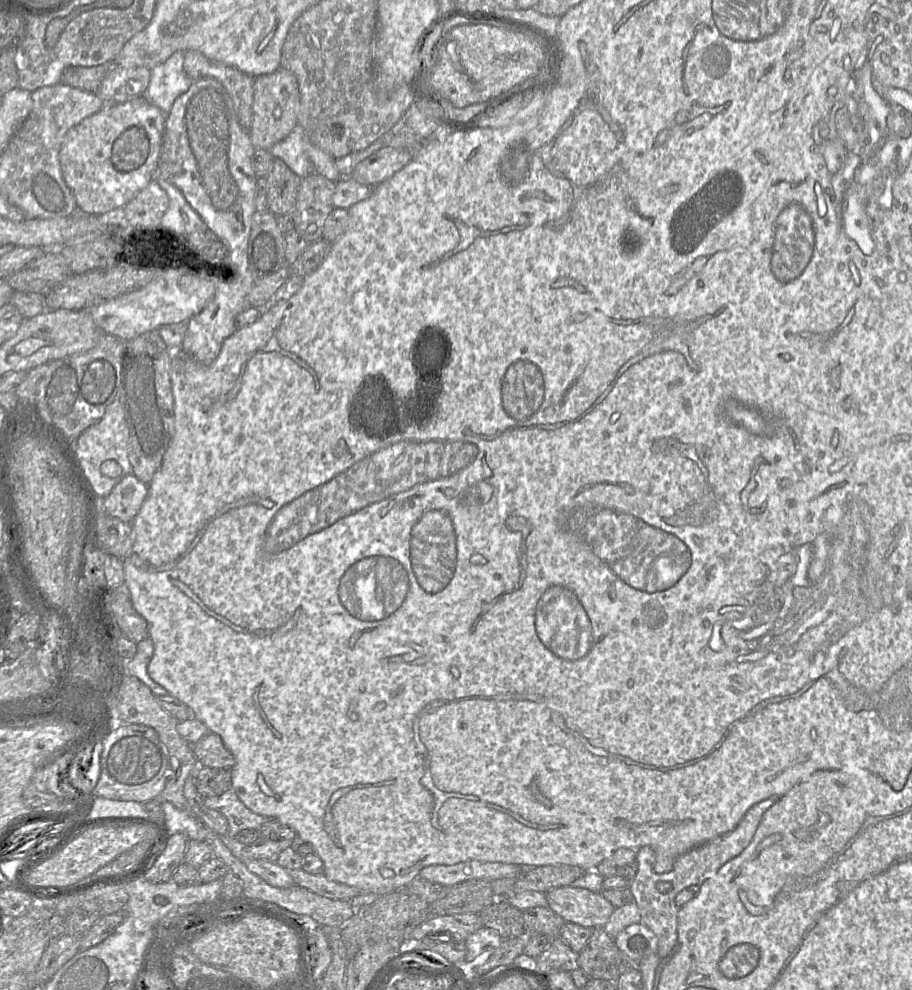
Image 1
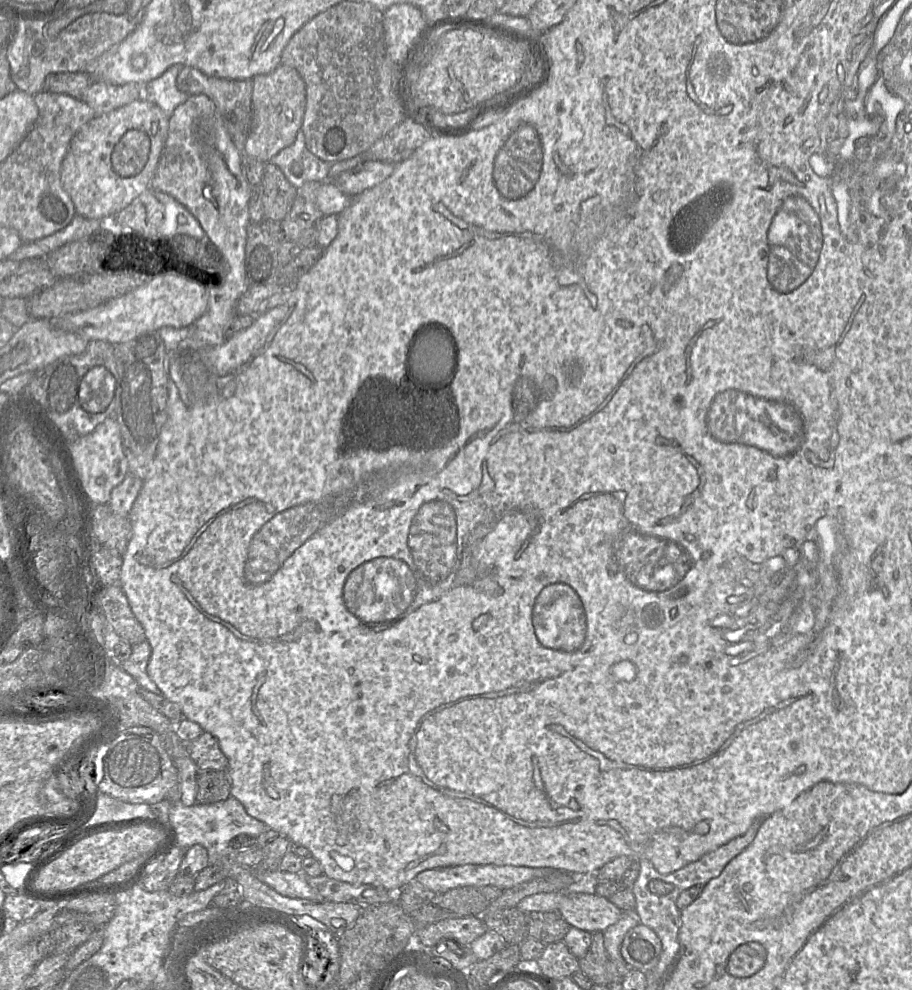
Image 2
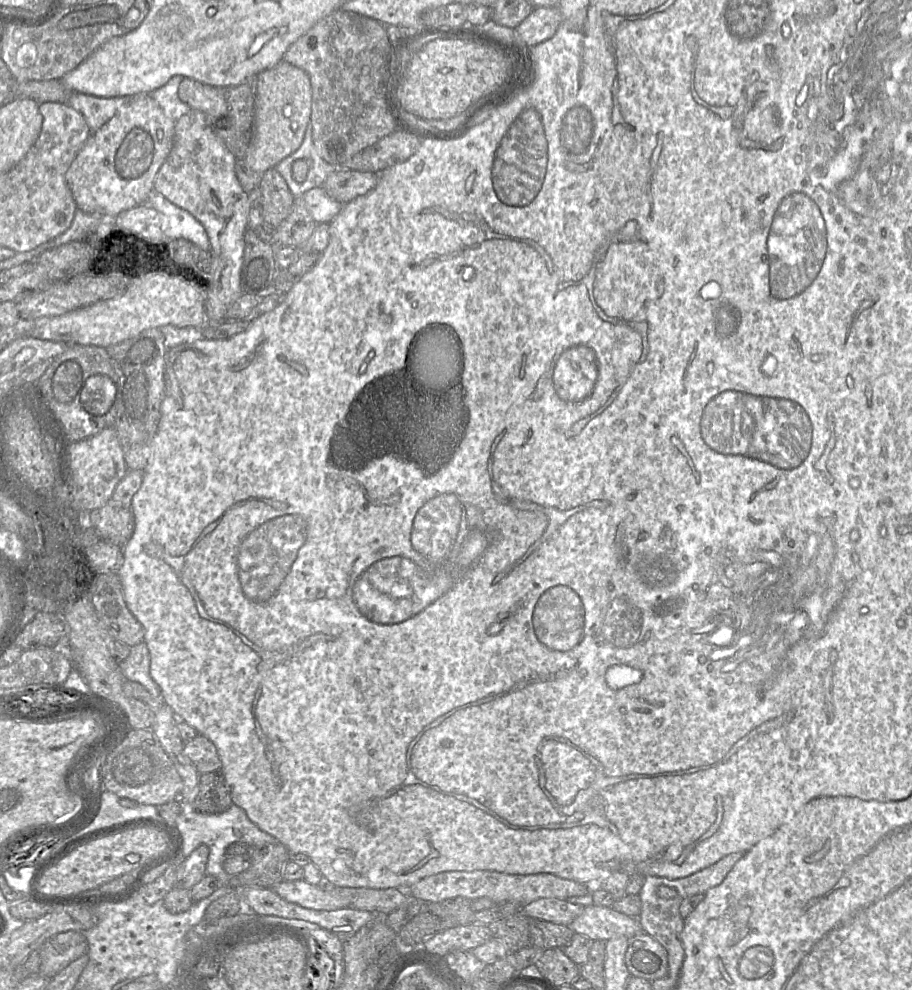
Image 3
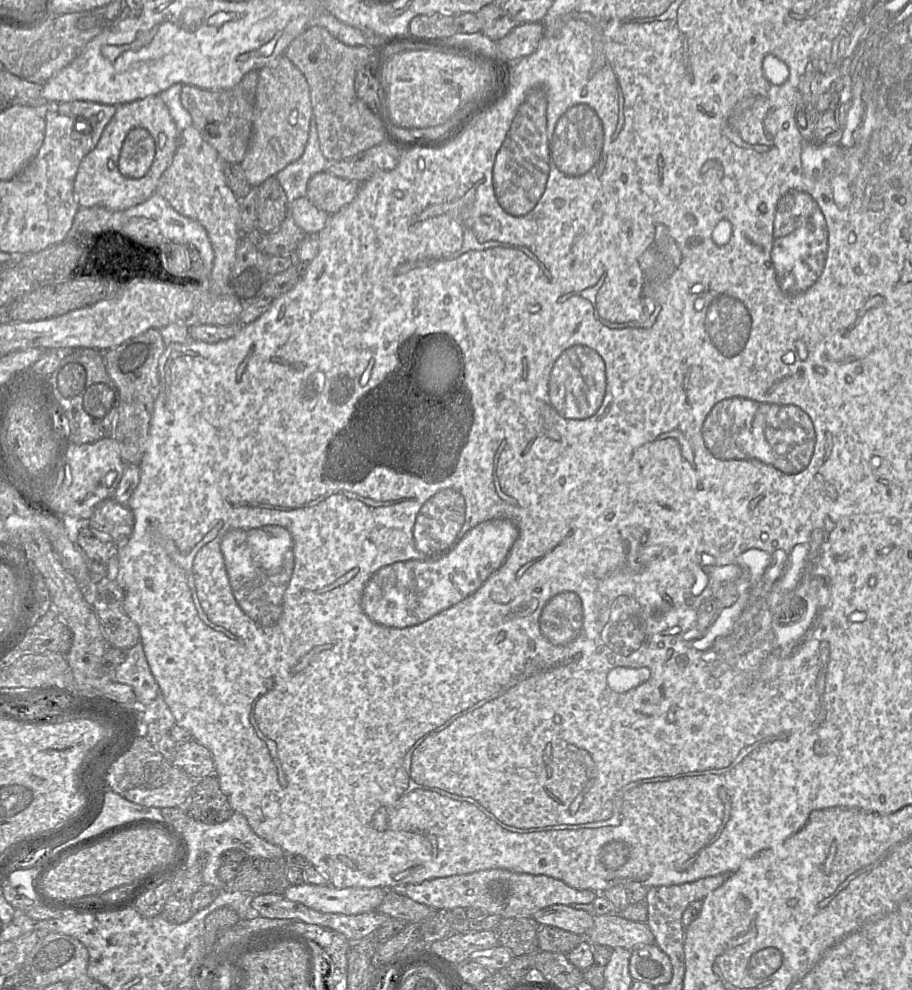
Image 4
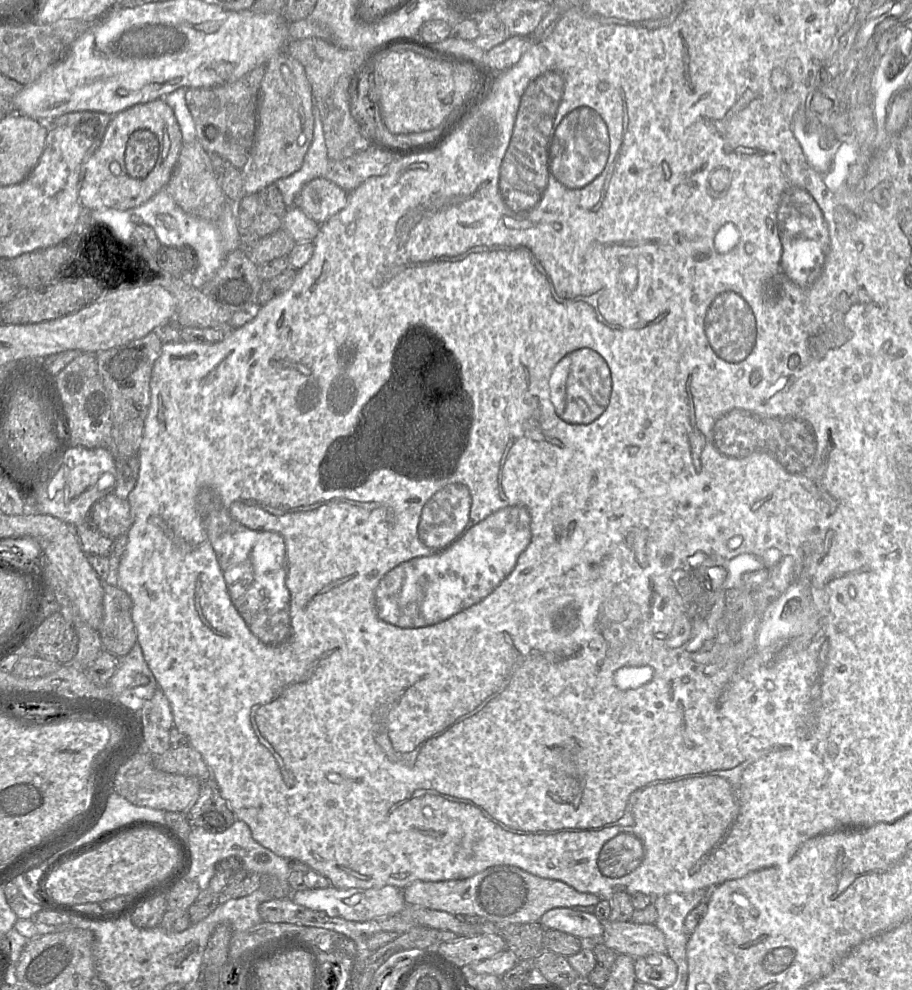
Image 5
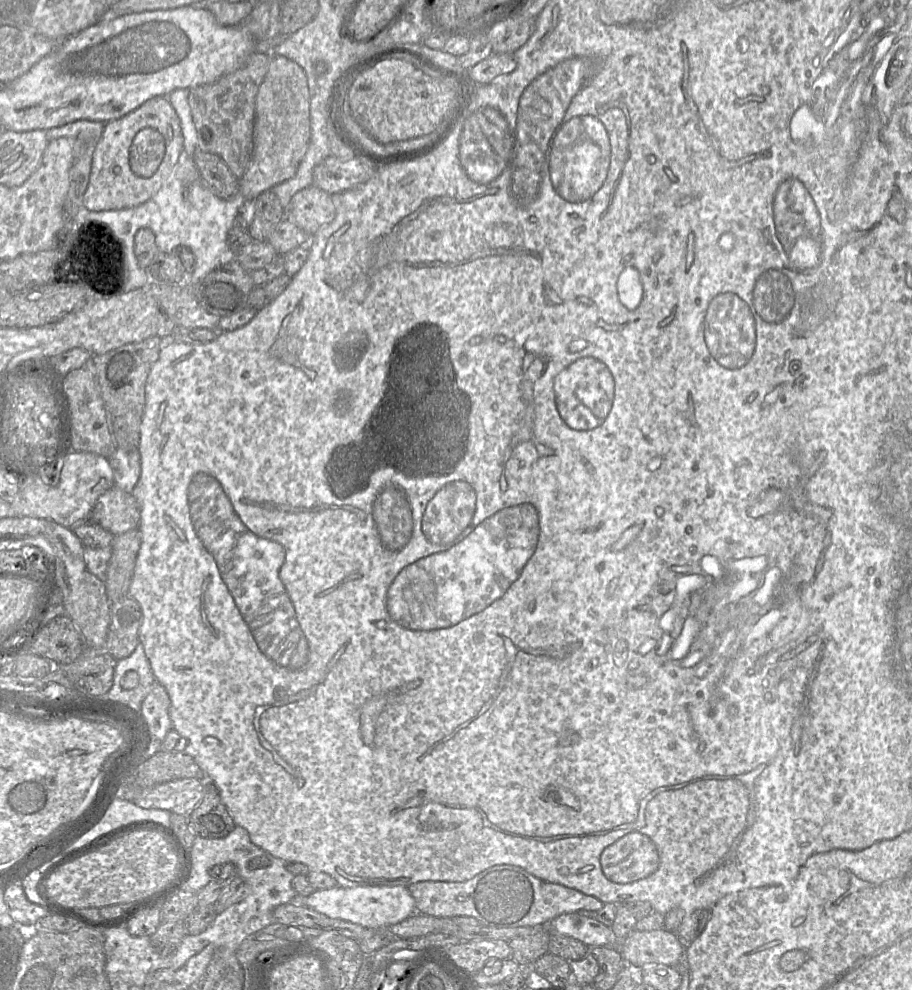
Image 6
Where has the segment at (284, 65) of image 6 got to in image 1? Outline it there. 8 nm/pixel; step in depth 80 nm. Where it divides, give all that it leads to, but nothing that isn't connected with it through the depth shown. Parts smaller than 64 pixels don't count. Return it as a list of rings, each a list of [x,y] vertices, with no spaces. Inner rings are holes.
[[[279,68],[271,74],[255,77],[250,138],[255,148],[269,150],[284,139],[297,125],[300,103],[299,87],[294,74]]]

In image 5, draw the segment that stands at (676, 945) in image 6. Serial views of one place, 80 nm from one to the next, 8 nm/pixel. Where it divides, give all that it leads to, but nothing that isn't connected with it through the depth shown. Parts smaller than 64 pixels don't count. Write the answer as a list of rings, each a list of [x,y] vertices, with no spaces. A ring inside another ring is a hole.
[[[627,922],[604,923],[601,941],[618,954],[638,958],[652,953],[666,953],[664,934],[655,924]]]

